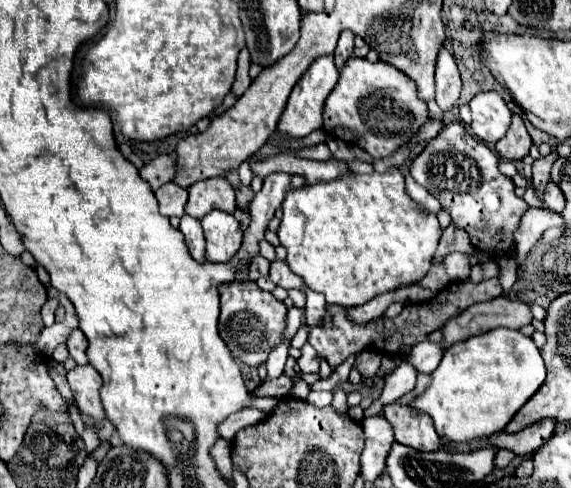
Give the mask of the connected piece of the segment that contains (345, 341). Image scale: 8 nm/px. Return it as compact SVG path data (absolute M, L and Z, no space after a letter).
M488 279L488 281L482 281L478 285L474 285L472 281L450 283L448 289L436 293L430 301L424 301L424 303L406 303L404 309L402 309L402 313L398 317L394 317L394 319L380 317L380 319L368 321L364 325L352 323L350 317L348 317L348 309L346 307L326 305L326 315L324 315L322 323L316 325L316 327L308 325L308 343L322 357L328 359L328 363L330 363L332 369L336 365L340 365L352 353L358 353L358 351L362 351L366 347L380 349L382 353L406 355L412 345L424 341L428 333L436 331L436 329L442 329L444 323L450 317L454 317L454 315L462 313L464 309L468 309L468 305L474 305L474 303L480 303L480 301L490 301L490 299L500 297L500 295L502 295L502 287L500 287L498 279Z

